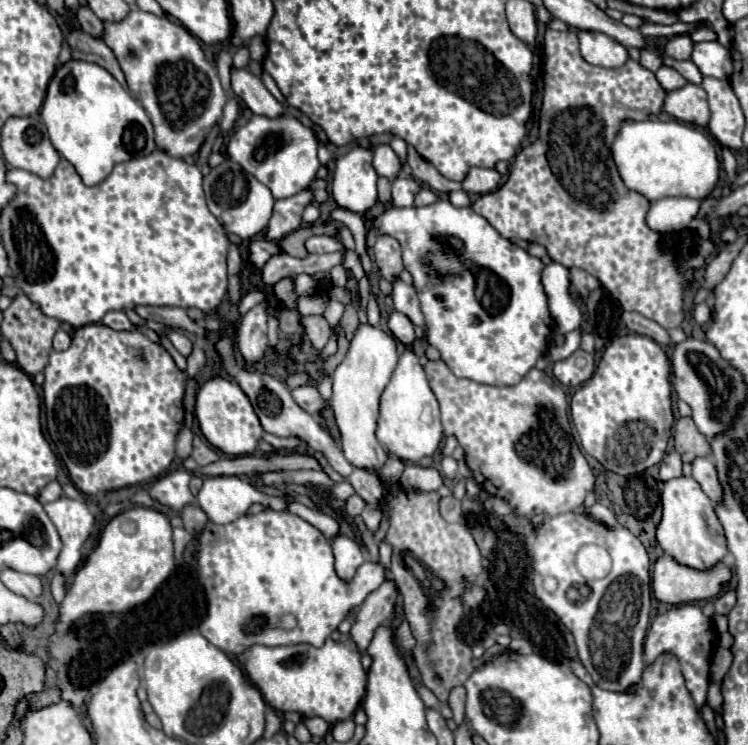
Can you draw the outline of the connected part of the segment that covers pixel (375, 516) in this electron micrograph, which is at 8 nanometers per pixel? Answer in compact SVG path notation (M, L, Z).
M366 504L366 508L362 510L362 518L364 518L366 526L368 526L372 532L376 532L376 530L378 530L378 524L380 524L380 518L382 518L382 514L378 512L378 506Z

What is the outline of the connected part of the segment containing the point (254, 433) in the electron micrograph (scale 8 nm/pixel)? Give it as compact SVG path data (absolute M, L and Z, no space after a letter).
M214 376L208 382L204 382L196 396L194 414L198 418L204 438L214 448L222 450L228 456L250 454L258 446L258 440L262 438L262 428L260 428L260 422L256 420L256 412L250 400L244 396L242 388L234 380Z

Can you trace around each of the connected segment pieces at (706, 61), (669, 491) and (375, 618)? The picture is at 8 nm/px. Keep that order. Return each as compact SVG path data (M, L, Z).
M698 42L692 50L692 62L698 66L702 76L728 80L732 76L730 52L718 42Z
M680 476L680 478L668 480L664 484L662 520L656 528L656 542L678 564L690 566L694 570L710 570L728 554L724 528L714 512L714 504L702 492L700 484L694 478Z
M390 578L390 580L384 580L380 588L370 592L368 598L364 600L362 608L358 610L356 622L352 624L352 630L350 630L352 640L358 644L362 652L368 648L372 640L372 632L390 618L396 598L398 598L398 586L396 586L396 580Z

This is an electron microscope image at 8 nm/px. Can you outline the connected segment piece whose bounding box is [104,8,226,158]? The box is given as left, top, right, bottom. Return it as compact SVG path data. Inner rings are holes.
M132 8L132 12L120 20L120 22L108 22L104 24L106 34L104 42L114 50L122 72L126 76L126 82L130 86L130 94L144 106L148 112L154 132L156 132L156 146L164 148L168 154L176 158L192 156L200 150L202 142L206 140L206 134L212 132L212 128L222 118L222 108L226 104L226 94L220 86L218 72L208 60L204 58L204 52L196 38L178 22L170 18L160 18L150 12L142 12L140 8Z

